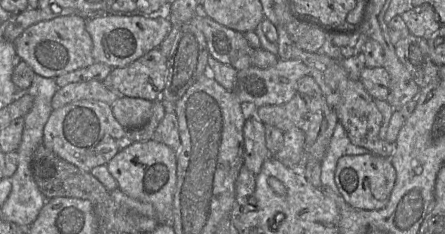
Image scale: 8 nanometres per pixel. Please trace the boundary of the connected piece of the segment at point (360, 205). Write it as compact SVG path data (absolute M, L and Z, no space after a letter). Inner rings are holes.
M372 153L340 157L334 174L340 195L346 203L358 210L383 209L389 201L396 178L396 170L391 160Z

